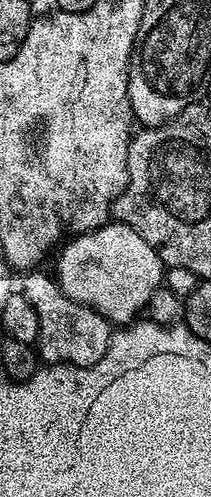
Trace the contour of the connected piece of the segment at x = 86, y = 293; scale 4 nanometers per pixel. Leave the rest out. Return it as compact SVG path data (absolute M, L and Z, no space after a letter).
M109 222L92 232L82 232L71 237L59 252L54 275L62 291L74 302L84 304L102 314L113 326L127 326L133 323L147 309L151 295L165 283L166 265L161 262L154 246L150 246L150 242L146 242L146 238L142 238L142 234L138 234L136 228L119 222Z

